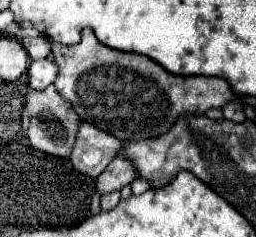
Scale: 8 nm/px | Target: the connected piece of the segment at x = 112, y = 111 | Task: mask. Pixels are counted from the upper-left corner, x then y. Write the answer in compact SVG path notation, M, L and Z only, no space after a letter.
M90 28L82 30L82 40L74 46L52 42L52 54L58 64L58 78L54 80L58 94L74 106L82 120L118 140L156 138L168 132L182 112L204 114L208 108L222 108L234 100L230 86L222 78L174 76L142 54L102 46Z

